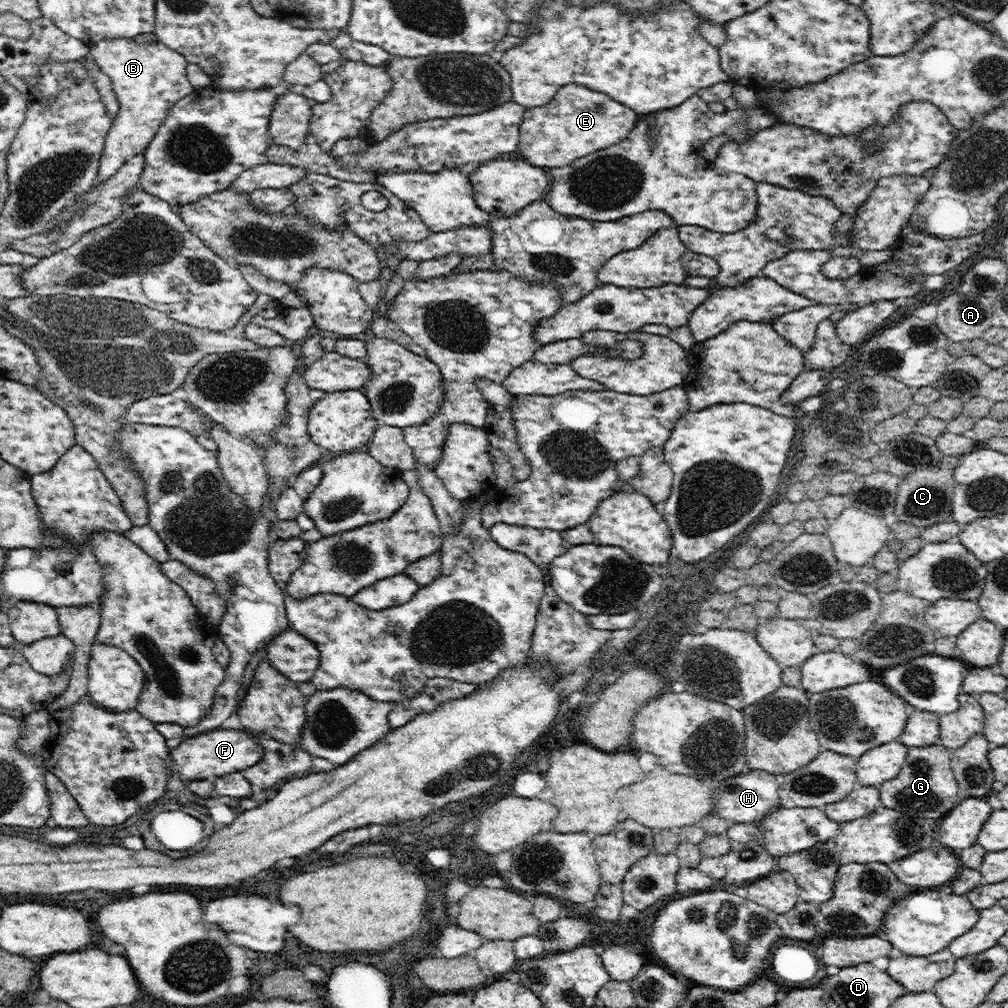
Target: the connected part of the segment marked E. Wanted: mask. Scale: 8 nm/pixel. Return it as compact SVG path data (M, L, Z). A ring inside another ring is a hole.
M570 83L559 88L545 106L530 108L520 125L518 151L537 167L554 168L623 141L636 124L638 114L632 108L582 84Z

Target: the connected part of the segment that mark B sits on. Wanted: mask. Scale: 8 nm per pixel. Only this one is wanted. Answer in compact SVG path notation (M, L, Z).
M132 38L102 40L91 47L89 54L100 70L110 77L120 104L118 115L113 118L105 138L99 171L91 191L110 178L129 158L145 152L173 105L188 96L193 86L187 77L185 56L159 41L144 44Z

